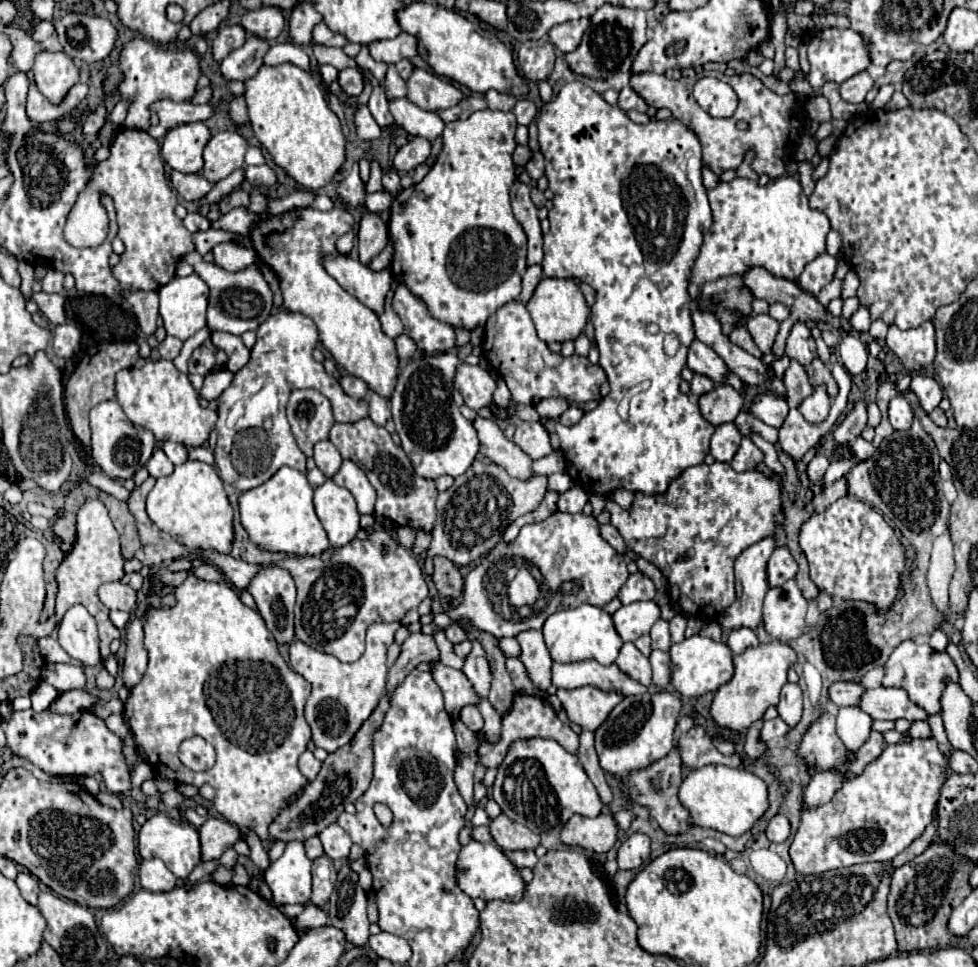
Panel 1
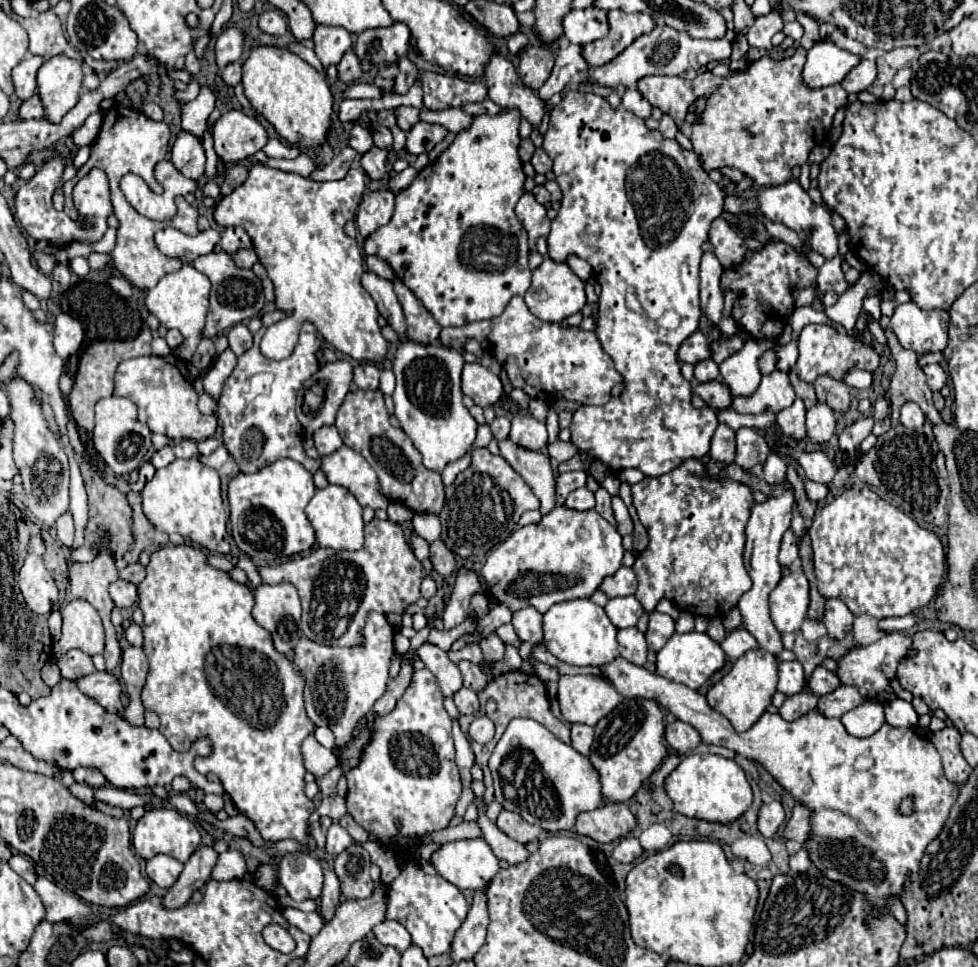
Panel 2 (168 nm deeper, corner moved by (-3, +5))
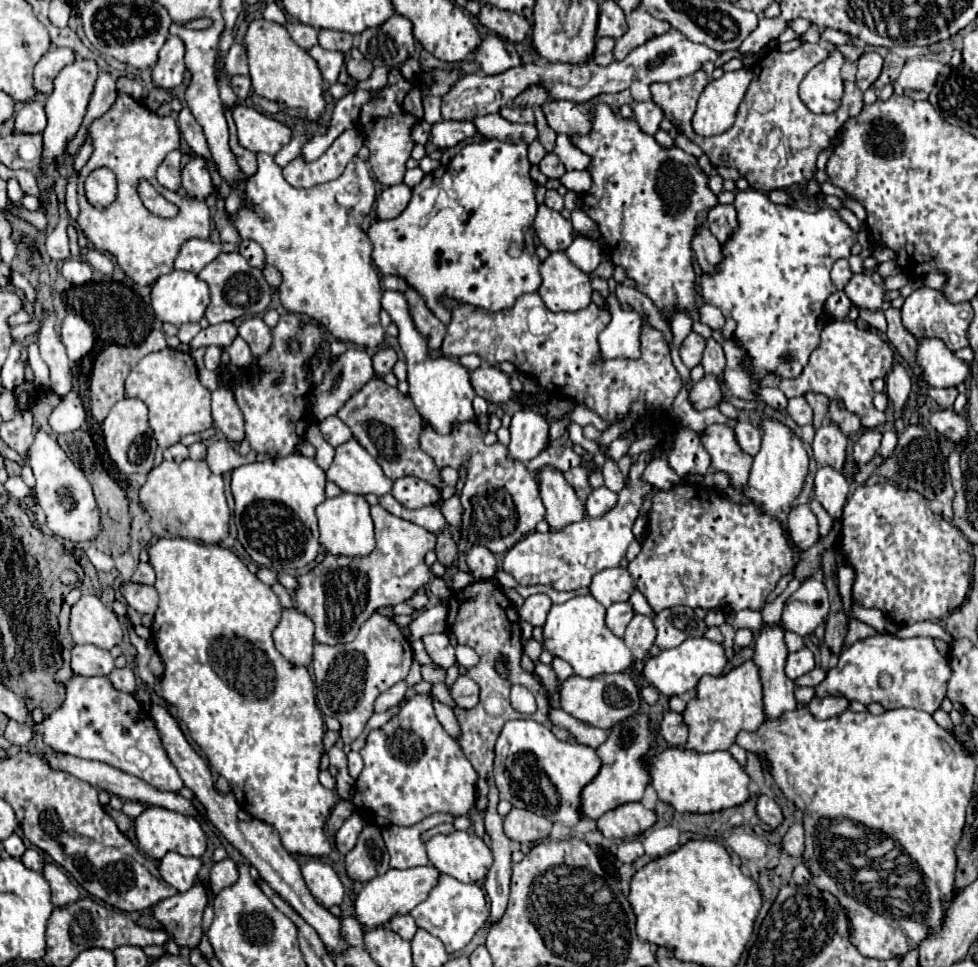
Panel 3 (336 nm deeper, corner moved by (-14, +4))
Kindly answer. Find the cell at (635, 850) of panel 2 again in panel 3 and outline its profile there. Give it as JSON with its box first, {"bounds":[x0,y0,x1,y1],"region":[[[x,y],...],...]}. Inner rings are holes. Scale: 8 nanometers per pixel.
{"bounds":[616,839,644,863],"region":[[[632,839],[632,841],[626,841],[618,847],[618,853],[616,857],[622,861],[622,863],[634,863],[636,859],[640,859],[644,855],[644,847],[638,839]]]}

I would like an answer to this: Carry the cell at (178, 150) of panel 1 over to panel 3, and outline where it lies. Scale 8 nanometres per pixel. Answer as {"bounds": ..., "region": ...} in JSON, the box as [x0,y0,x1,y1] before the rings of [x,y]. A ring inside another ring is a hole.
{"bounds":[182,153,214,199],"region":[[[190,153],[190,161],[182,169],[182,187],[198,199],[206,199],[206,195],[214,191],[206,161],[196,153]]]}

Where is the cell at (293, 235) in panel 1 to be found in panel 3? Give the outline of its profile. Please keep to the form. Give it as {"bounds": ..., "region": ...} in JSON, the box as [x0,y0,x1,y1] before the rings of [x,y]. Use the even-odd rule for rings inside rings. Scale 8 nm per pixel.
{"bounds":[229,153,384,349],"region":[[[258,153],[258,171],[246,181],[246,197],[234,216],[229,216],[242,239],[254,239],[266,253],[266,263],[274,265],[280,275],[280,301],[282,305],[298,315],[308,315],[312,321],[328,329],[330,335],[344,343],[354,343],[364,349],[374,349],[384,341],[384,329],[380,325],[380,277],[372,265],[372,243],[366,233],[360,231],[360,221],[370,213],[376,201],[376,185],[370,179],[366,161],[354,157],[346,171],[328,183],[312,189],[296,189],[284,177],[282,169],[274,163],[272,155]],[[358,191],[358,201],[352,207],[338,203],[338,195]]]}

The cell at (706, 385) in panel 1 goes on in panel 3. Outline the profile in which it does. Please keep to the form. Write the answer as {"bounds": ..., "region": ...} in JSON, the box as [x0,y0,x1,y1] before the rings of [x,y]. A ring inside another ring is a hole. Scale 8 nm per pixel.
{"bounds":[702,339,726,377],"region":[[[708,339],[708,345],[706,345],[704,357],[702,357],[702,367],[706,373],[716,375],[716,377],[722,377],[722,373],[724,373],[726,357],[724,357],[722,347],[714,339]]]}

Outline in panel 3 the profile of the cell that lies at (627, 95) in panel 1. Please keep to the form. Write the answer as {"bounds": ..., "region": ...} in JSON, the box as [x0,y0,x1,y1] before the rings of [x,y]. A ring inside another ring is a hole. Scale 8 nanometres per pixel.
{"bounds":[632,101,664,135],"region":[[[636,101],[632,105],[632,111],[634,111],[634,119],[638,121],[638,125],[650,135],[658,131],[660,121],[664,119],[662,109],[654,101]]]}

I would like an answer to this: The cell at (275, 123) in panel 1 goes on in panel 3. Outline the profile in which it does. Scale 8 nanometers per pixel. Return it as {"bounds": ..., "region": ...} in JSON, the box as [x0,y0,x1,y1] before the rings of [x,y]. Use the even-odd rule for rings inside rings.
{"bounds":[244,19,328,123],"region":[[[266,19],[252,21],[246,31],[244,43],[248,51],[248,65],[254,93],[264,99],[278,101],[282,109],[286,109],[292,115],[298,115],[308,123],[318,121],[328,105],[324,99],[324,79],[320,67],[304,49],[300,49],[292,41],[286,27],[270,23]]]}

